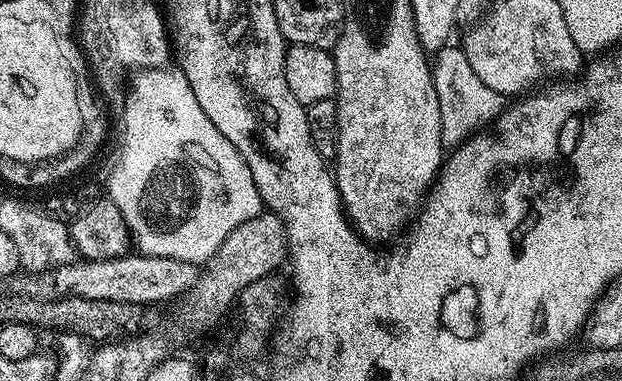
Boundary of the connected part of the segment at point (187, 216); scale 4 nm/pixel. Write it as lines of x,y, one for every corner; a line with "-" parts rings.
171,65
136,70
129,79
123,118
129,122
129,146
123,150
123,163
117,165
115,180
109,184
109,190
111,190
109,198
113,205
117,205
117,209
121,209
121,217
125,217
125,225
131,232
131,242
137,248
138,254
173,257
196,265
205,265
211,260
213,253
217,253
217,249
221,249
225,237
229,237
229,233
233,233
233,229
237,225
249,221
249,217
257,217
259,212
264,210
263,199
257,193
257,185
253,181
253,173
249,173
249,165
245,165
241,153
237,153
237,149
221,133
221,129
217,129
217,125
213,125
213,121
209,121
209,117
205,117
201,105
197,105
197,97
193,97
193,89
182,70

